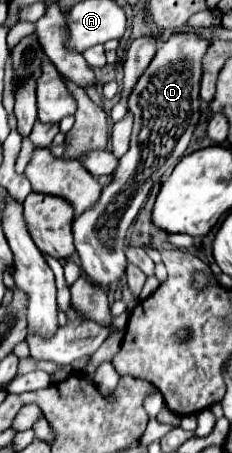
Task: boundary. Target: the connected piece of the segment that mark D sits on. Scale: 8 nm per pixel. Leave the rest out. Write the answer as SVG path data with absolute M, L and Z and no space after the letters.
M194 31L172 35L160 43L152 63L136 83L128 97L128 109L134 113L134 129L130 149L118 159L112 181L102 189L100 199L74 221L74 243L80 255L80 267L88 279L100 287L108 287L124 277L126 231L142 209L154 183L160 183L164 173L184 157L190 137L200 119L200 75L202 57L208 41Z

